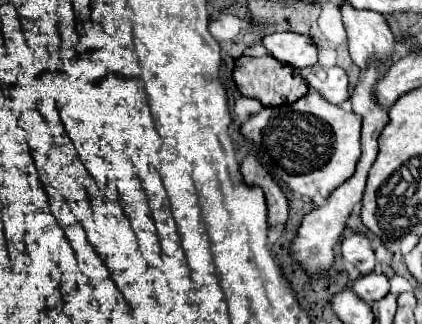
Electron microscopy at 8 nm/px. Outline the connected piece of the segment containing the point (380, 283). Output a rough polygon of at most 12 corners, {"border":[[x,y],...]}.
{"border":[[368,273],[352,291],[370,305],[388,295],[384,273]]}

